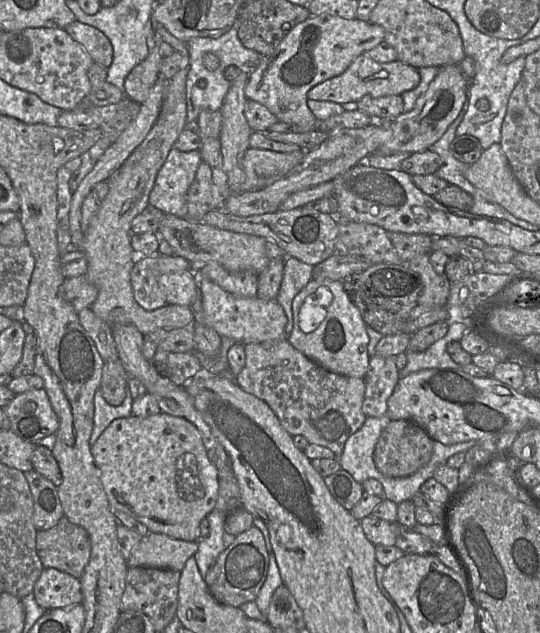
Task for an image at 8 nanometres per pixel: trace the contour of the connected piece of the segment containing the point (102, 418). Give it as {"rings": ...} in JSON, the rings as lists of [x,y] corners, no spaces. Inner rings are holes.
{"rings":[[[127,387],[126,397],[120,406],[112,406],[106,402],[99,389],[94,395],[94,424],[89,440],[90,446],[97,441],[103,431],[116,419],[132,416],[133,398]]]}

